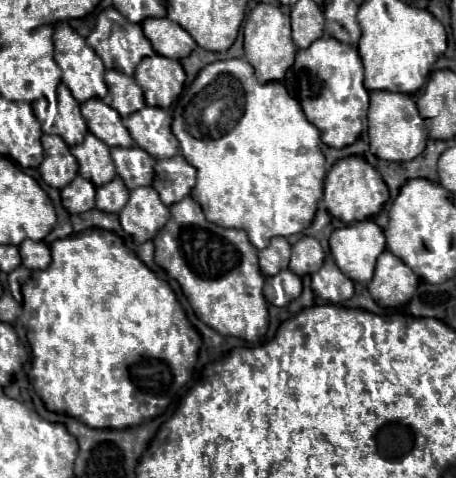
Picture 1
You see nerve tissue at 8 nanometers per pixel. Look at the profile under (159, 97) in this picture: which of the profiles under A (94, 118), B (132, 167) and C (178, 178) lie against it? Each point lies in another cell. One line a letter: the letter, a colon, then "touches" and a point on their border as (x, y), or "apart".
A: apart
B: apart
C: apart

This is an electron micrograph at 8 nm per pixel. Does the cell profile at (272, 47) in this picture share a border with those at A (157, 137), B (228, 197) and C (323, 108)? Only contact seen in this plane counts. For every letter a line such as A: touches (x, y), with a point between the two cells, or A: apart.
A: apart
B: touches (255, 74)
C: touches (293, 60)

